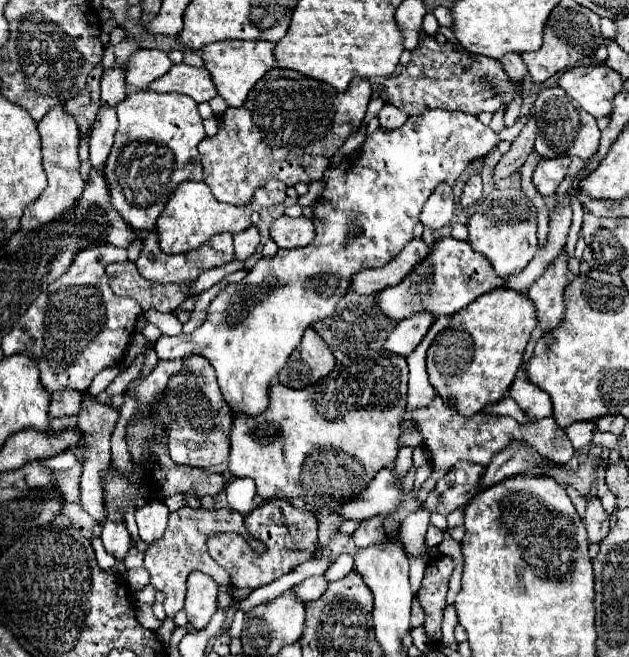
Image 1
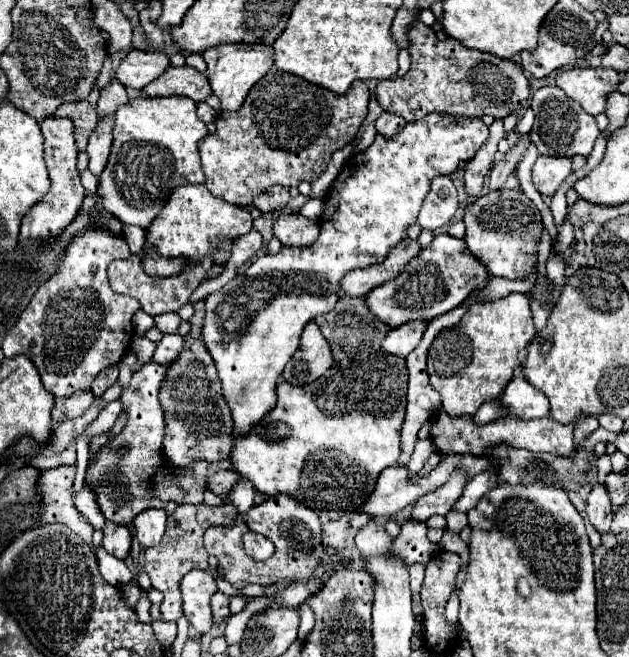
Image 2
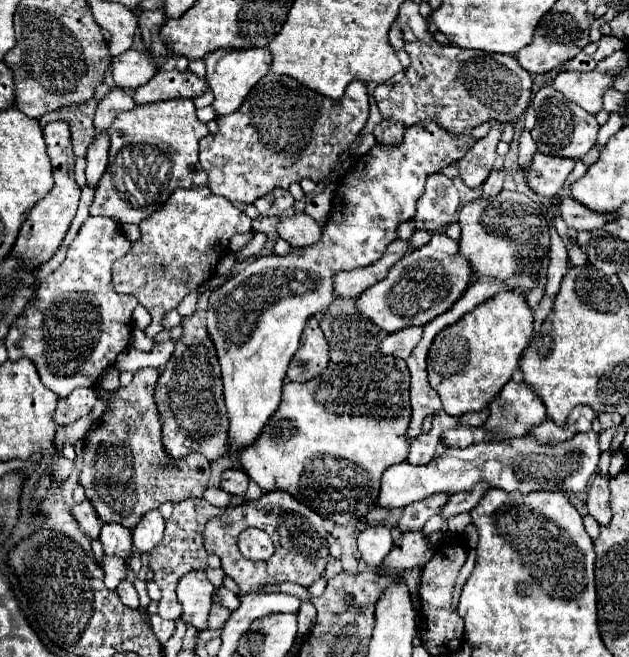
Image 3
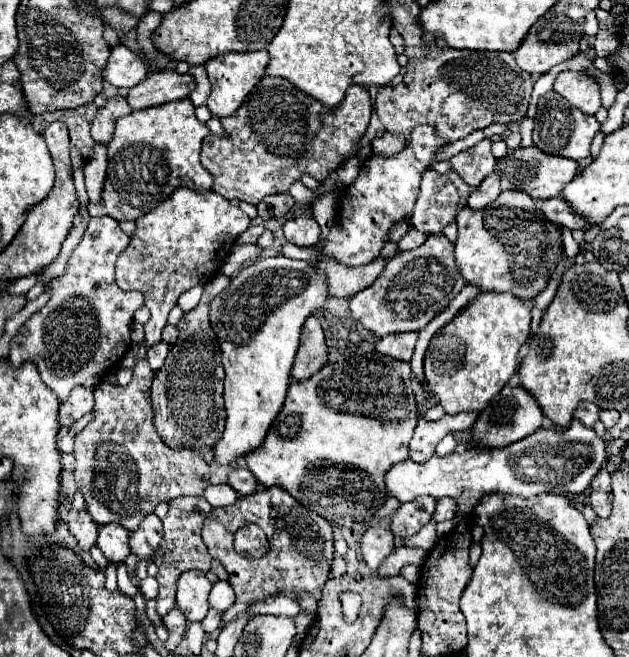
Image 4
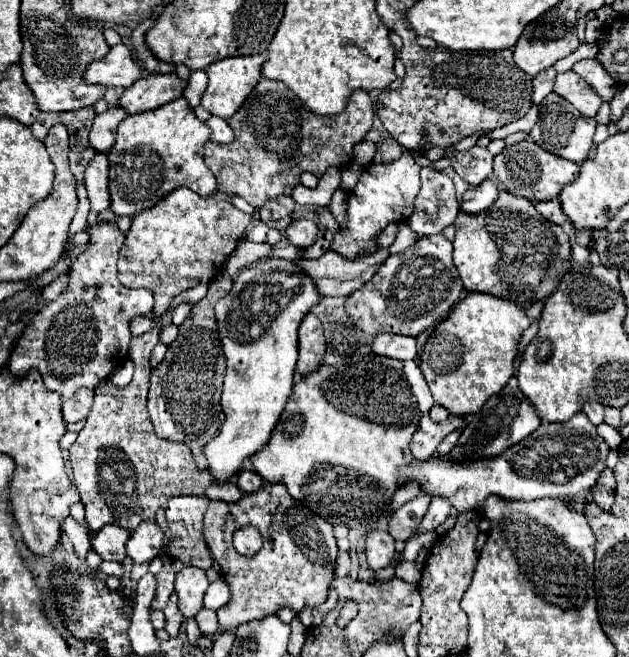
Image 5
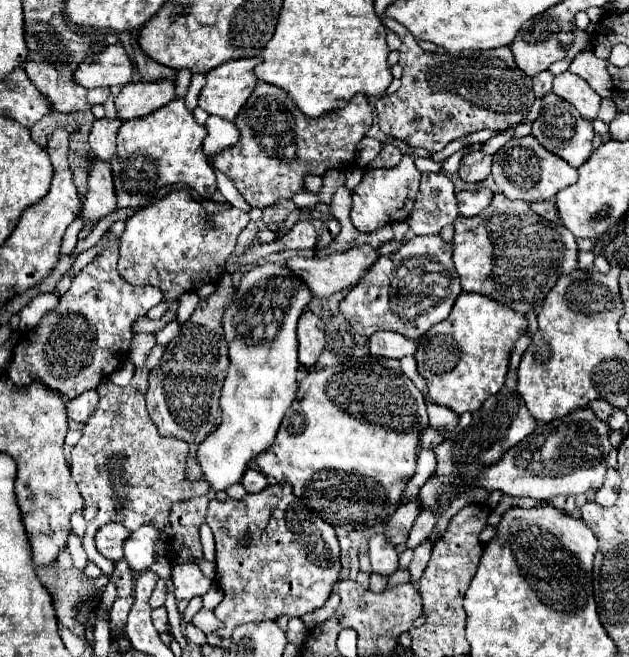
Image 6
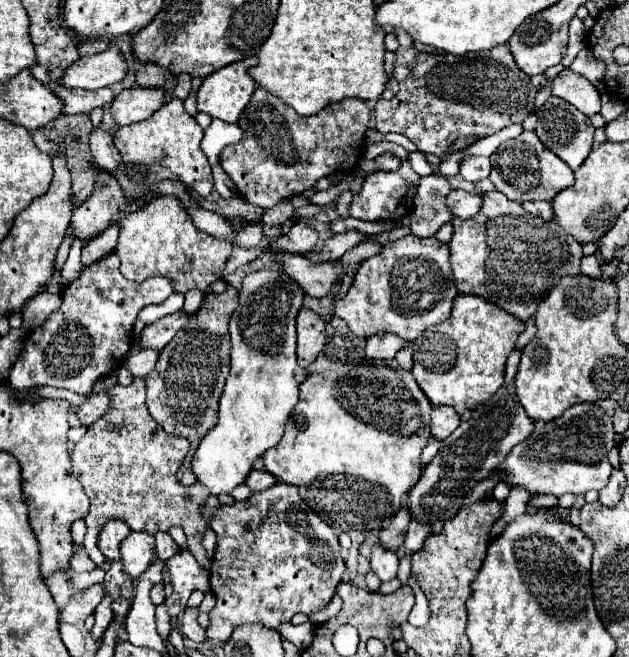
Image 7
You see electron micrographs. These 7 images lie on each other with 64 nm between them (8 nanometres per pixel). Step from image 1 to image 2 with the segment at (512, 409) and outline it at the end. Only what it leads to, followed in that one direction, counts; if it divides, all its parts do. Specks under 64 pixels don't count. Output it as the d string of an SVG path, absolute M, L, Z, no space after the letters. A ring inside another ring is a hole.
M492 400L492 402L486 402L476 414L474 414L474 420L478 424L488 424L496 418L502 416L502 402L500 400Z

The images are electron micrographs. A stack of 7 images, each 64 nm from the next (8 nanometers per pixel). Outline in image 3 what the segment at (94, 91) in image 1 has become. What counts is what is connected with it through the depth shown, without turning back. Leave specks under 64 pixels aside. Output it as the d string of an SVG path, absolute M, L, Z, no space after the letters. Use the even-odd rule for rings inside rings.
M92 98L92 100L88 100L88 102L80 104L80 106L64 106L60 110L44 114L38 122L40 122L40 126L46 126L52 120L64 120L64 122L70 124L72 136L76 136L76 138L78 136L94 136L96 130L94 130L92 118L94 118L96 104L98 104L98 100Z

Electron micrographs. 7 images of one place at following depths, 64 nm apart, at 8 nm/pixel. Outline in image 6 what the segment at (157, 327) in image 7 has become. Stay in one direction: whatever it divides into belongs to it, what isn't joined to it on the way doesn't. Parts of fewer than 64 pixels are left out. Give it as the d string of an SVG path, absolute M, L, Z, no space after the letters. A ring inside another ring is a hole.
M172 320L170 324L166 324L160 332L156 332L156 340L158 340L158 344L162 344L162 346L166 346L176 334L180 332L180 324L176 322L176 320Z

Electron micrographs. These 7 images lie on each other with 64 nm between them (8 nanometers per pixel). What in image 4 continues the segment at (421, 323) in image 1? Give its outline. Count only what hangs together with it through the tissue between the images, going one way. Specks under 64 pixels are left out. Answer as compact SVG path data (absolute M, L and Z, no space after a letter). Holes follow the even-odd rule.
M390 334L390 336L384 336L376 344L376 350L384 356L392 356L396 360L410 362L416 340L418 340L418 334Z

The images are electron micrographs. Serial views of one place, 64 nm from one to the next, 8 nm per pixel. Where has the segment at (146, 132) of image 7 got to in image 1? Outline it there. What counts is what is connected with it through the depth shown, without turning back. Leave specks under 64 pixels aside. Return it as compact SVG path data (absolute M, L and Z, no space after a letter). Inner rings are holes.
M138 90L128 94L124 102L118 104L118 122L120 126L114 136L114 146L104 164L112 206L134 230L152 230L174 188L184 180L202 180L202 162L196 146L206 134L202 118L198 114L198 104L184 94L160 94L152 90Z

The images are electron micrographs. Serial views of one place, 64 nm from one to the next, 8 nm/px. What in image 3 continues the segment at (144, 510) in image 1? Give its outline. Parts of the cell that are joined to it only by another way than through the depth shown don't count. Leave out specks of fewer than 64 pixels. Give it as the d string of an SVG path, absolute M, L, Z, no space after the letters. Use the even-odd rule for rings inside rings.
M152 510L148 514L144 514L144 520L140 520L134 530L132 530L132 538L134 538L134 548L140 554L146 554L152 550L152 546L158 546L158 542L164 538L164 518L160 514L160 510Z

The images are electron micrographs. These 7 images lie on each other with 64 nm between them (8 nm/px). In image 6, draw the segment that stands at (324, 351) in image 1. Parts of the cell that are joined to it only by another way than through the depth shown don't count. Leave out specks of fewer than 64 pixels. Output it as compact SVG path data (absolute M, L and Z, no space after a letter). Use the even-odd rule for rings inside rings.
M306 310L298 320L298 360L302 370L310 370L324 350L324 322Z

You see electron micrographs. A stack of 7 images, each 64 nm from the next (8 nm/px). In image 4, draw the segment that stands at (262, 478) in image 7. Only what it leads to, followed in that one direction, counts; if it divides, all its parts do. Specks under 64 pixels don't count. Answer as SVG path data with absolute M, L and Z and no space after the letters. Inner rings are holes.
M230 468L228 472L228 480L226 480L240 496L248 496L254 492L256 488L256 478L252 476L252 472L248 472L248 468Z

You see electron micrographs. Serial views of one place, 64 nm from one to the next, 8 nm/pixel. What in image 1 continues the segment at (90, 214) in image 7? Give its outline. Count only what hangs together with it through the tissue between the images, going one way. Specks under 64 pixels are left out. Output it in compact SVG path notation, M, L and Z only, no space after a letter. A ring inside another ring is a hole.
M102 106L96 116L96 122L92 126L92 136L90 136L90 164L94 168L104 166L104 162L110 154L112 142L114 142L116 126L118 126L116 108Z

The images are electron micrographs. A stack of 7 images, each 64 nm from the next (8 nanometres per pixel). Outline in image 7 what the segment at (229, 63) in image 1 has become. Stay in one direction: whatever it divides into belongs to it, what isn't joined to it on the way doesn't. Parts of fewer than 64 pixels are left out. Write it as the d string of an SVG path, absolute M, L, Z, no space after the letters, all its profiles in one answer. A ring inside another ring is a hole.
M254 56L232 62L204 78L198 90L198 110L210 114L212 118L236 124L256 90L256 82L248 74L248 68L252 66L256 66Z

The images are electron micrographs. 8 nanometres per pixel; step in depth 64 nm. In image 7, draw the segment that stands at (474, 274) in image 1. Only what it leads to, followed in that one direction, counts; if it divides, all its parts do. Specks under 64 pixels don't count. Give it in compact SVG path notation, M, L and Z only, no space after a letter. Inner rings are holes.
M408 234L386 244L380 254L360 264L348 294L336 302L336 316L344 318L356 336L370 338L378 332L392 332L404 340L416 340L426 328L450 316L456 296L458 290L456 282L452 282L448 244L442 244L436 236L416 238Z

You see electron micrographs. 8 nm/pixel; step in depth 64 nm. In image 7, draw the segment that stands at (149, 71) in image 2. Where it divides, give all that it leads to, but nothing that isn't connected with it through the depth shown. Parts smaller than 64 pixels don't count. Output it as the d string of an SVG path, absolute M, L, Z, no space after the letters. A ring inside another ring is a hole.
M110 44L104 52L94 56L84 56L74 62L62 76L66 88L98 90L122 82L128 72L128 64L116 44Z

